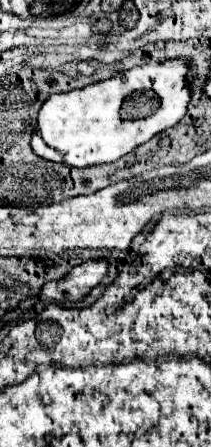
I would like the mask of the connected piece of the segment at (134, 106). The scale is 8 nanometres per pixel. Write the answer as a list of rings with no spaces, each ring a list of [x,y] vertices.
[[[183,59],[147,63],[89,87],[49,95],[37,115],[37,129],[31,137],[31,149],[37,157],[85,169],[113,163],[147,143],[153,135],[177,125],[189,105],[189,87],[185,75],[189,67]]]

